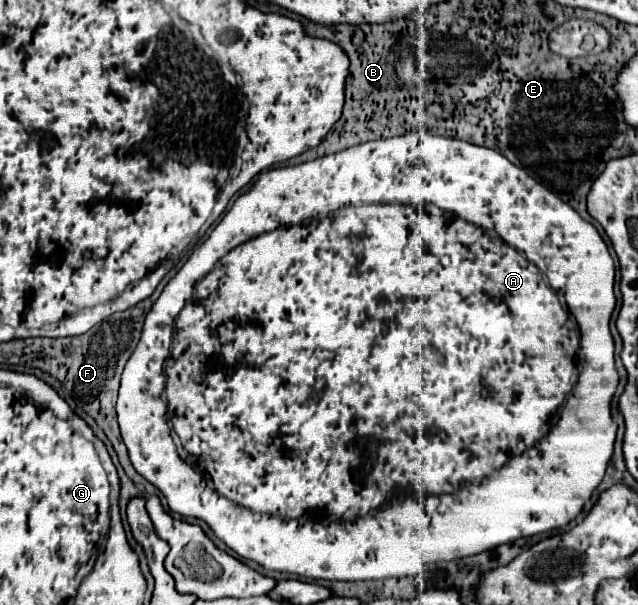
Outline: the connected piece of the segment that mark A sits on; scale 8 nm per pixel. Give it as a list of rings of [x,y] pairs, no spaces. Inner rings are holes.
[[[409,132],[409,134],[403,134],[403,136],[395,136],[395,138],[385,138],[385,140],[373,140],[373,142],[365,142],[365,144],[359,144],[359,146],[353,146],[353,148],[347,148],[347,150],[341,150],[341,152],[337,152],[337,154],[329,154],[329,156],[323,156],[323,158],[317,158],[317,160],[313,160],[313,162],[305,162],[305,164],[299,164],[299,166],[287,166],[287,168],[275,168],[275,170],[269,170],[269,172],[263,172],[263,174],[261,174],[261,176],[259,176],[259,178],[257,178],[257,182],[255,182],[255,184],[253,184],[253,188],[251,188],[251,190],[247,190],[247,192],[245,192],[245,194],[241,194],[241,196],[239,196],[239,198],[237,198],[237,200],[235,200],[235,202],[233,202],[233,206],[231,206],[231,210],[229,210],[229,212],[227,212],[227,214],[225,214],[225,216],[223,216],[223,220],[221,220],[221,222],[219,222],[219,224],[217,224],[217,226],[215,226],[215,230],[213,230],[213,232],[211,232],[211,236],[209,236],[209,238],[207,238],[207,240],[205,240],[205,242],[203,242],[203,244],[201,244],[201,246],[199,246],[199,248],[197,248],[197,250],[195,250],[195,252],[193,252],[193,254],[191,254],[191,256],[189,256],[189,260],[187,260],[187,262],[185,262],[185,264],[183,264],[183,268],[181,268],[181,270],[179,270],[179,272],[177,272],[177,274],[175,274],[175,276],[173,276],[173,278],[171,278],[171,280],[169,280],[169,284],[167,284],[167,286],[165,286],[165,288],[163,288],[163,292],[161,292],[161,296],[159,296],[159,298],[157,298],[157,302],[155,302],[155,304],[153,304],[153,308],[151,308],[151,310],[149,310],[149,314],[147,314],[147,318],[145,318],[145,324],[143,324],[143,332],[141,332],[141,340],[139,340],[139,344],[137,344],[137,348],[135,348],[135,352],[133,352],[133,354],[131,354],[131,358],[129,358],[129,360],[127,360],[127,366],[125,366],[125,370],[123,370],[123,378],[121,378],[121,388],[119,388],[119,400],[117,400],[117,416],[119,416],[119,426],[121,426],[121,436],[123,436],[123,442],[125,442],[125,446],[127,446],[127,450],[129,450],[129,458],[131,458],[131,464],[133,464],[133,466],[135,466],[135,470],[137,470],[137,472],[139,472],[139,474],[141,474],[141,476],[143,476],[143,478],[147,478],[147,480],[149,480],[149,482],[151,482],[151,484],[153,484],[153,486],[157,486],[157,488],[159,488],[159,490],[161,490],[161,492],[163,492],[163,494],[165,494],[165,498],[167,498],[167,504],[169,504],[169,508],[171,508],[171,510],[173,510],[173,512],[177,512],[177,514],[181,514],[181,516],[187,516],[187,518],[197,518],[197,520],[203,520],[203,522],[207,522],[207,524],[209,524],[209,528],[211,528],[211,530],[213,530],[213,532],[215,532],[215,536],[217,536],[217,538],[219,538],[219,540],[223,540],[223,542],[225,542],[225,544],[227,544],[227,546],[229,546],[229,548],[231,548],[231,550],[235,550],[235,552],[237,552],[237,554],[239,554],[239,556],[243,556],[243,558],[247,558],[247,560],[253,560],[253,562],[257,562],[257,564],[261,564],[261,566],[263,566],[263,568],[267,568],[267,570],[277,570],[277,572],[289,572],[289,574],[297,574],[297,576],[305,576],[305,578],[313,578],[313,580],[379,580],[379,578],[391,578],[391,576],[417,576],[417,574],[421,574],[421,572],[423,572],[423,568],[425,568],[425,566],[427,566],[427,564],[433,564],[433,562],[443,562],[443,560],[457,560],[457,558],[465,558],[465,556],[473,556],[473,554],[479,554],[479,552],[485,552],[485,550],[491,550],[491,548],[497,548],[497,546],[501,546],[501,544],[509,544],[509,542],[515,542],[515,540],[519,540],[519,538],[527,538],[527,536],[535,536],[535,534],[541,534],[541,532],[549,532],[549,530],[555,530],[555,528],[563,528],[563,526],[567,526],[567,524],[569,524],[569,522],[573,522],[573,520],[575,520],[575,518],[577,518],[577,516],[579,516],[579,514],[581,514],[581,510],[583,510],[583,506],[585,506],[585,502],[587,502],[587,500],[589,500],[589,498],[591,498],[591,494],[593,494],[593,490],[595,490],[595,488],[597,488],[597,486],[599,486],[599,484],[601,484],[601,480],[603,480],[603,476],[605,476],[605,470],[607,470],[607,464],[609,464],[609,460],[611,460],[611,456],[613,456],[613,444],[615,444],[615,438],[617,438],[617,424],[615,424],[615,422],[613,422],[613,416],[611,416],[611,400],[613,400],[613,396],[615,396],[615,390],[617,390],[617,384],[619,384],[619,374],[617,374],[617,368],[615,368],[615,342],[613,342],[613,336],[611,336],[611,332],[609,332],[609,320],[611,320],[611,314],[613,314],[613,308],[615,308],[615,294],[613,294],[613,282],[615,282],[615,280],[613,280],[613,278],[615,278],[615,264],[613,264],[613,258],[611,258],[611,254],[609,254],[609,250],[607,250],[607,244],[605,244],[605,242],[603,242],[603,238],[601,238],[601,236],[599,236],[599,232],[597,232],[597,228],[595,228],[595,226],[593,226],[593,224],[589,224],[589,222],[585,222],[585,220],[583,220],[583,218],[581,218],[581,216],[579,216],[579,214],[577,214],[577,212],[575,212],[575,210],[573,210],[573,208],[571,208],[571,206],[569,206],[569,204],[565,204],[565,202],[563,202],[563,200],[561,200],[561,198],[557,198],[557,196],[555,196],[555,194],[553,194],[553,192],[549,192],[549,188],[545,188],[545,186],[543,186],[543,184],[539,184],[539,182],[537,182],[537,180],[535,180],[535,178],[531,178],[531,176],[529,176],[529,174],[527,174],[527,172],[525,172],[525,170],[521,170],[521,168],[517,168],[517,166],[515,166],[515,164],[511,164],[511,162],[509,162],[509,160],[507,160],[507,158],[505,158],[505,156],[503,156],[503,154],[501,154],[501,152],[497,152],[497,150],[491,150],[491,148],[483,148],[483,146],[475,146],[475,144],[469,144],[469,142],[461,142],[461,140],[455,140],[455,138],[443,138],[443,136],[431,136],[431,134],[427,134],[427,132]],[[489,222],[493,222],[493,230],[495,230],[495,232],[497,232],[497,234],[499,234],[499,236],[493,236],[493,232],[485,232],[485,230],[489,230]],[[545,276],[551,276],[551,288],[549,288],[549,282],[547,282],[547,280],[545,280]],[[553,290],[555,290],[555,292],[563,292],[563,296],[565,296],[565,302],[567,302],[567,310],[569,310],[569,312],[571,312],[571,314],[573,314],[573,316],[575,316],[575,320],[577,320],[577,324],[575,324],[575,320],[573,320],[573,316],[569,316],[569,312],[567,312],[567,310],[565,310],[565,308],[563,308],[563,306],[561,306],[561,302],[559,302],[559,298],[557,298],[557,294],[555,294],[555,292],[553,292]],[[567,394],[569,394],[569,398],[567,398],[567,402],[565,402],[565,408],[563,408],[563,410],[561,410],[561,418],[559,418],[559,422],[557,422],[557,424],[555,424],[555,426],[553,426],[553,428],[551,428],[551,432],[549,432],[549,420],[551,420],[551,418],[553,418],[553,416],[555,416],[555,414],[557,414],[557,410],[559,410],[559,406],[561,406],[561,404],[563,404],[563,400],[565,400],[565,396],[567,396]],[[165,406],[167,406],[167,416],[169,416],[169,422],[171,422],[171,428],[173,428],[173,430],[175,430],[175,432],[177,432],[177,436],[179,436],[179,438],[181,438],[181,442],[183,442],[183,448],[185,448],[185,452],[187,452],[187,458],[185,458],[185,460],[189,460],[189,462],[191,462],[191,464],[195,464],[195,466],[197,466],[197,470],[199,470],[199,472],[203,472],[203,474],[205,474],[205,476],[209,476],[209,480],[213,480],[213,482],[211,482],[211,484],[213,484],[213,488],[207,488],[207,484],[203,484],[203,474],[199,474],[199,472],[197,472],[197,470],[195,470],[195,468],[193,468],[193,466],[189,466],[189,464],[187,464],[187,462],[185,462],[185,460],[183,460],[183,458],[181,458],[181,456],[179,456],[179,452],[177,452],[177,448],[175,448],[175,444],[173,444],[173,438],[171,438],[171,428],[169,428],[169,424],[167,424],[167,420],[165,420]],[[477,478],[478,478],[478,484],[469,484],[469,486],[465,486],[465,488],[461,488],[461,490],[457,490],[457,488],[459,488],[459,486],[461,486],[461,484],[463,484],[463,482],[471,482],[471,480],[477,480]],[[419,486],[423,486],[423,488],[425,488],[425,490],[427,490],[427,492],[429,492],[429,494],[443,494],[443,495],[440,495],[440,496],[439,496],[439,495],[433,495],[433,496],[430,496],[430,495],[428,495],[428,496],[429,496],[429,497],[427,497],[427,496],[426,496],[426,497],[424,497],[424,498],[423,498],[423,500],[419,500],[419,498],[416,498],[416,497],[415,497],[415,496],[410,496],[410,497],[407,497],[407,498],[406,498],[406,499],[405,499],[405,500],[404,500],[404,501],[403,501],[403,502],[402,502],[402,503],[401,503],[401,504],[397,504],[397,502],[399,502],[399,500],[403,500],[403,494],[413,494],[413,490],[415,490],[415,488],[419,488]],[[255,512],[267,512],[267,514],[273,514],[273,516],[279,516],[279,518],[273,518],[273,516],[257,516],[257,514],[255,514]]]

